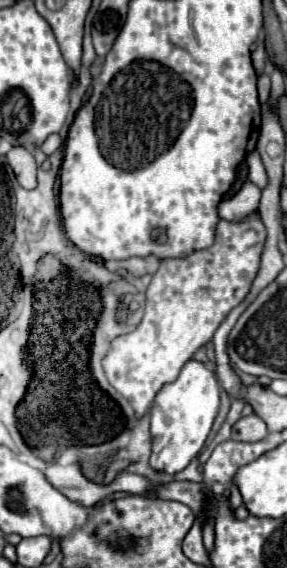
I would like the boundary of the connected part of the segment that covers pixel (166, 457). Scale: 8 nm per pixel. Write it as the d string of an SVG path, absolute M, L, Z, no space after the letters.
M188 361L178 379L162 387L156 395L152 413L150 413L150 435L152 435L152 453L150 467L154 471L164 471L170 475L180 473L194 457L198 457L200 449L206 443L206 437L212 429L220 407L220 385L212 369L204 363Z

